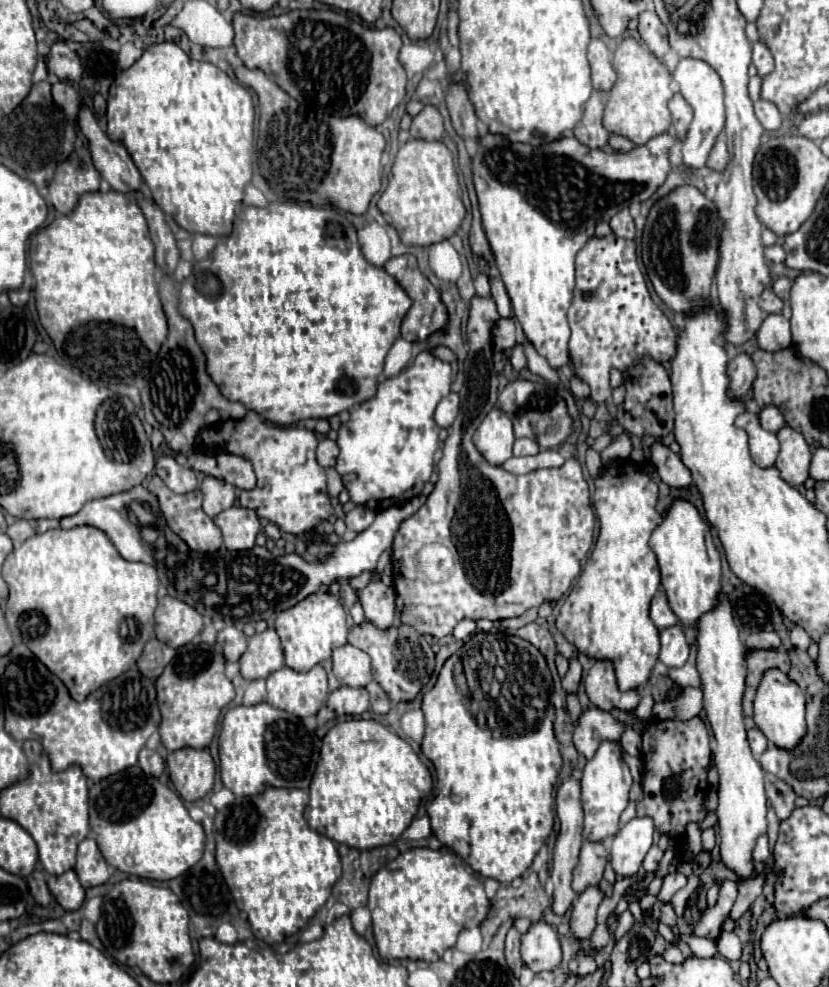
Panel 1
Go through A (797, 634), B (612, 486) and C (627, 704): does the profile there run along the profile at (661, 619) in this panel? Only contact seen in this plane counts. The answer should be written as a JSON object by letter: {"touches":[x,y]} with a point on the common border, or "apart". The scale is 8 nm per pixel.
{"A":"apart","B":{"touches":[649,610]},"C":"apart"}

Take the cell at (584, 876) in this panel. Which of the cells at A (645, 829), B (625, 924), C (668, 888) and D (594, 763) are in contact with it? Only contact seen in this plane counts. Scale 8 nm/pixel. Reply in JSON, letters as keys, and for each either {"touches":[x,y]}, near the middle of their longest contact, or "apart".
{"A":{"touches":[608,854]},"B":"apart","C":"apart","D":{"touches":[593,841]}}

